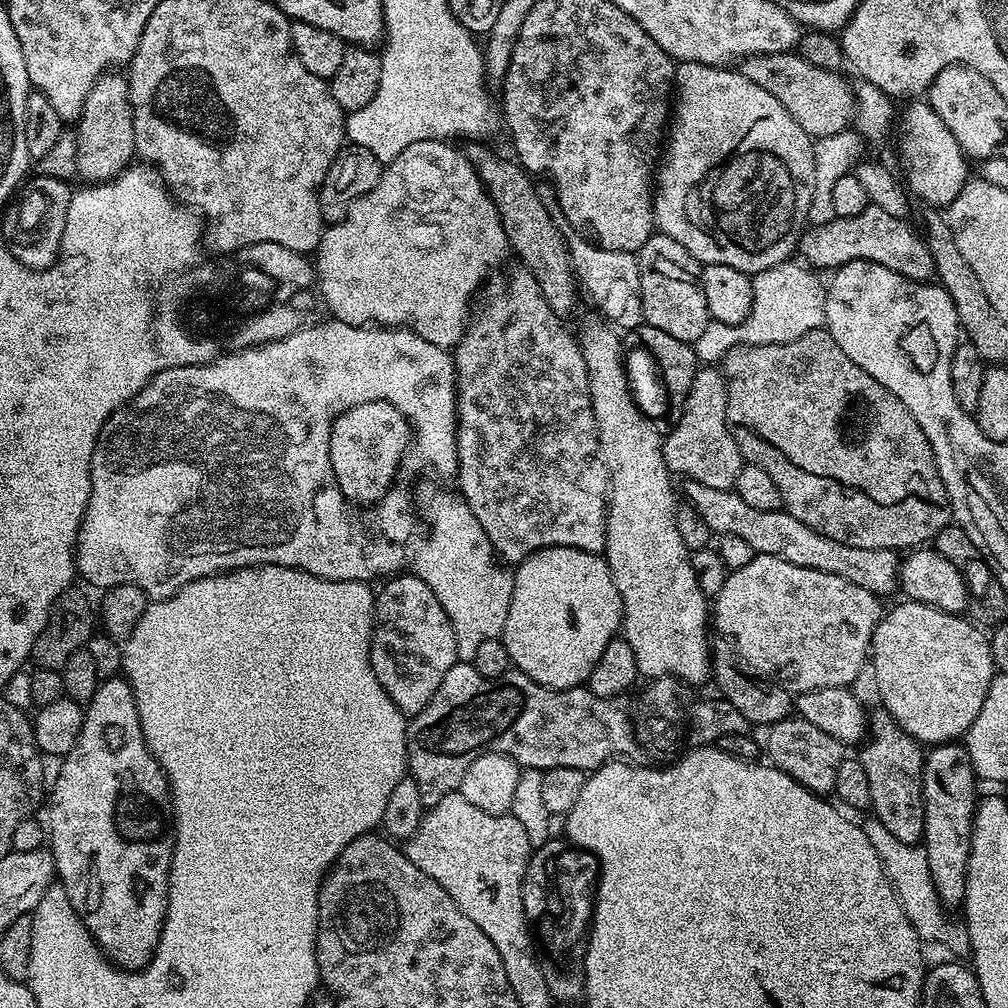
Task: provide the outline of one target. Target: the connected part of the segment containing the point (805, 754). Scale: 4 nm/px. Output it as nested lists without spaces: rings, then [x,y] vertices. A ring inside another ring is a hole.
[[[797,714],[771,725],[767,732],[766,756],[769,756],[767,759],[771,767],[784,772],[798,781],[803,788],[808,788],[817,794],[828,794],[835,789],[838,766],[842,766],[842,762],[846,759],[845,745],[841,744],[838,738],[831,737],[830,734]]]

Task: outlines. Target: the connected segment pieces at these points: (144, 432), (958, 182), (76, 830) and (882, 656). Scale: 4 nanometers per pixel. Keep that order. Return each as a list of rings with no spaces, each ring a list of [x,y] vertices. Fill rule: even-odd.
[[[328,318],[325,324],[312,324],[309,328],[308,325],[302,326],[294,334],[290,334],[286,338],[275,340],[269,344],[257,344],[251,348],[232,350],[229,353],[229,356],[224,356],[224,354],[217,355],[211,364],[195,364],[194,366],[182,366],[181,368],[167,368],[166,370],[162,370],[133,400],[122,405],[102,426],[102,430],[96,439],[94,454],[92,455],[92,465],[90,466],[90,482],[92,483],[90,498],[88,499],[88,505],[80,523],[80,529],[76,535],[76,570],[79,579],[89,580],[94,587],[100,588],[99,590],[107,590],[119,584],[138,586],[144,591],[145,596],[151,598],[153,601],[157,601],[170,598],[179,588],[186,586],[190,582],[194,582],[198,578],[218,576],[222,572],[230,572],[238,568],[254,568],[262,564],[277,564],[278,566],[286,566],[287,568],[301,568],[304,572],[309,572],[318,578],[326,578],[327,580],[363,580],[365,582],[372,582],[375,576],[384,576],[383,578],[391,577],[399,569],[396,567],[404,560],[404,543],[407,542],[408,535],[412,532],[412,516],[408,512],[380,513],[380,508],[376,504],[382,503],[387,498],[388,487],[392,484],[392,475],[399,470],[402,456],[408,450],[408,442],[410,440],[409,426],[412,427],[412,432],[416,435],[417,454],[430,467],[436,468],[438,475],[455,477],[458,472],[458,465],[456,463],[456,429],[458,427],[456,418],[456,362],[453,353],[434,346],[430,342],[426,342],[426,338],[422,338],[418,334],[408,331],[407,328],[361,326],[358,324],[347,324],[335,318]],[[396,408],[408,408],[408,420]]]
[[[916,98],[904,108],[904,113],[898,116],[898,132],[900,128],[900,164],[904,167],[904,176],[902,172],[902,180],[906,185],[909,193],[913,197],[921,196],[928,203],[928,206],[947,206],[954,202],[954,198],[958,198],[958,194],[963,190],[964,185],[970,179],[968,173],[969,157],[964,155],[964,151],[958,146],[958,142],[954,138],[954,134],[950,134],[950,130],[946,126],[946,122],[942,122],[942,118],[938,118],[938,114],[934,114],[934,110],[923,99]]]
[[[101,679],[87,705],[74,750],[60,760],[60,773],[50,788],[52,809],[48,812],[46,828],[50,833],[50,851],[56,860],[59,883],[63,884],[86,930],[117,968],[139,970],[152,960],[164,929],[176,822],[172,818],[168,776],[144,741],[132,688],[127,679],[119,679]],[[76,855],[80,855],[84,863],[77,872]]]
[[[905,599],[904,604],[883,613],[872,635],[870,672],[876,675],[876,688],[880,691],[883,711],[888,712],[915,740],[924,746],[956,742],[967,733],[978,718],[986,690],[990,690],[997,667],[992,660],[991,642],[971,619],[955,612],[943,612],[934,606]]]

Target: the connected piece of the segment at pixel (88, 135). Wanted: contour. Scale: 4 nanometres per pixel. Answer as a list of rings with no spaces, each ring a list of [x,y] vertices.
[[[109,70],[94,82],[90,94],[86,94],[82,114],[74,128],[77,136],[76,176],[84,182],[112,180],[133,163],[136,156],[128,81],[116,72],[119,71]]]

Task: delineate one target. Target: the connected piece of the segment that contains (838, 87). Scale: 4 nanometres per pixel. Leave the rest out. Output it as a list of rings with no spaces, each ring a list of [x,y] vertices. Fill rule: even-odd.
[[[795,51],[779,52],[769,56],[749,56],[739,65],[738,70],[750,78],[766,94],[774,94],[782,106],[813,138],[849,131],[856,115],[856,98],[853,85],[847,84],[836,72],[827,72],[818,66],[810,66]]]

